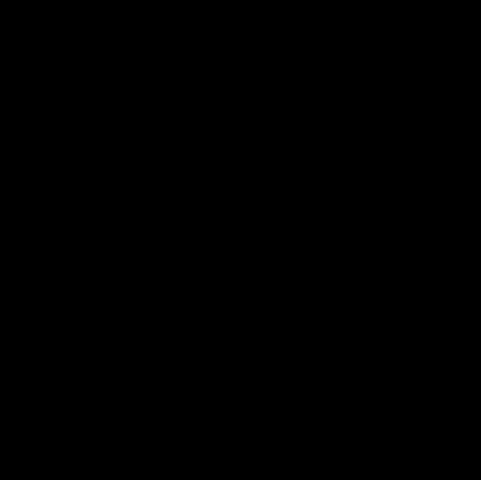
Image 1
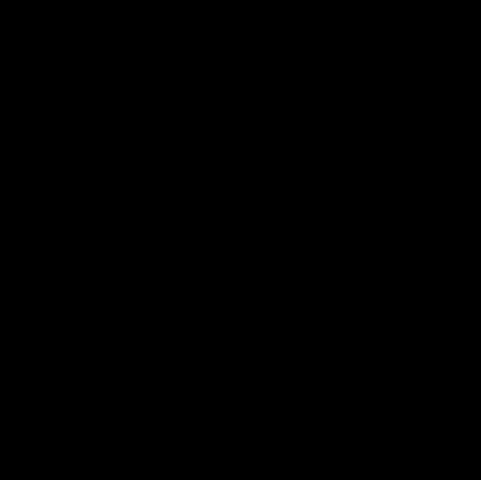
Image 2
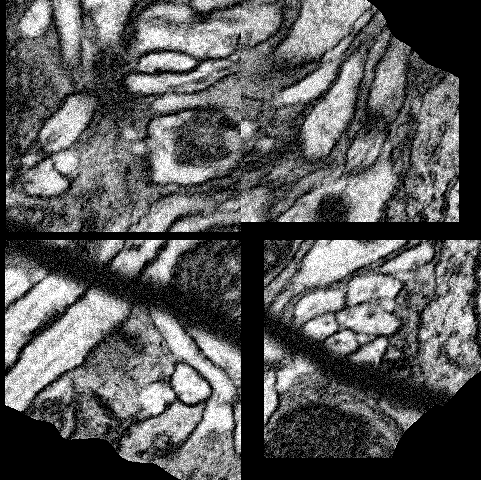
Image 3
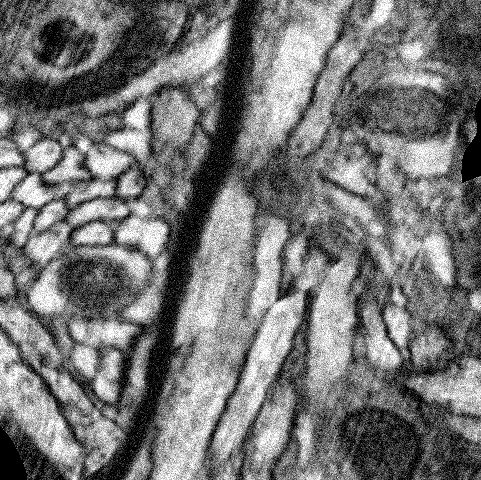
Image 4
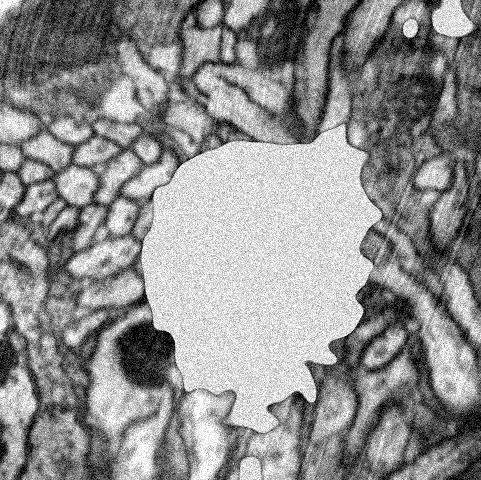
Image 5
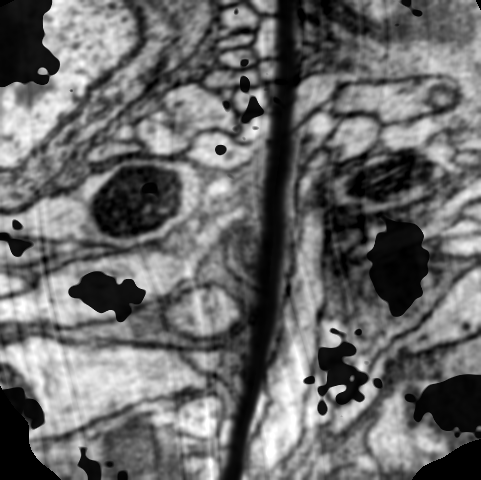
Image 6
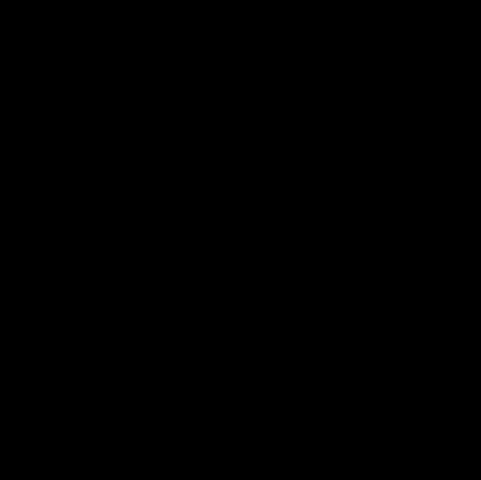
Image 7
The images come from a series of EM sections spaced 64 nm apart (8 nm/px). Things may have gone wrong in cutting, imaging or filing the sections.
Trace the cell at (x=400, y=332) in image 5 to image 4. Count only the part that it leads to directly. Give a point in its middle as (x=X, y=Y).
(x=397, y=321)

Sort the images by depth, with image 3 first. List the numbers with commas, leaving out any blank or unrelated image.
3, 5, 6, 4

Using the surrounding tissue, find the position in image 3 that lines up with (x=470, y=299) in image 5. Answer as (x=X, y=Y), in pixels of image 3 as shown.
(x=63, y=45)

